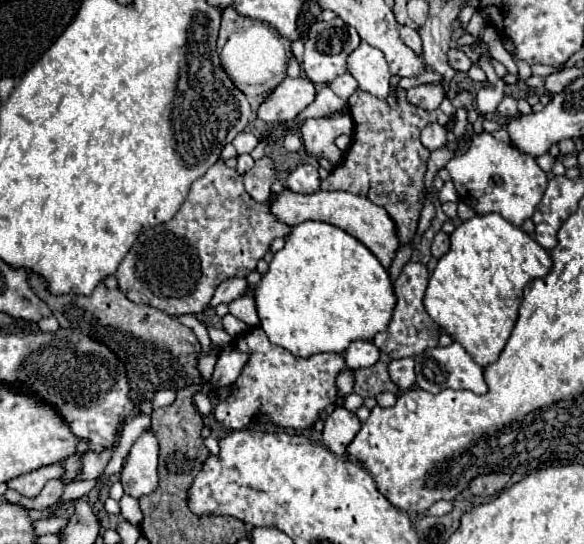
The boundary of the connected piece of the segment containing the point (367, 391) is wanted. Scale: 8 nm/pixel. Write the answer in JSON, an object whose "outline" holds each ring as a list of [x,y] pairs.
{"outline":[[[381,354],[379,362],[369,368],[357,368],[355,374],[355,392],[363,398],[375,398],[379,392],[393,392],[399,394],[399,388],[389,378],[389,362],[391,358],[387,354]]]}

